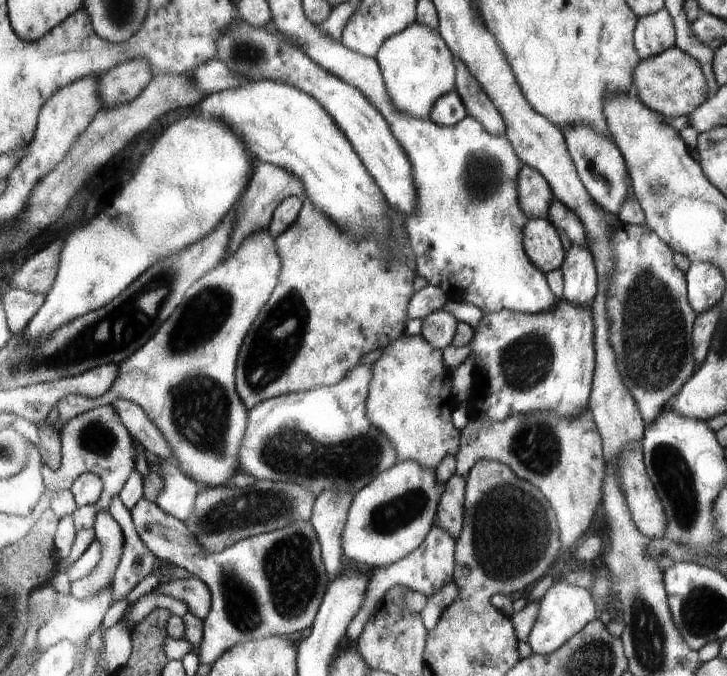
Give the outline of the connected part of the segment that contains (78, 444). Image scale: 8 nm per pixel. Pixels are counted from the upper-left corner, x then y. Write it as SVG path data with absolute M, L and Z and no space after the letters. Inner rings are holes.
M104 405L96 407L67 423L63 430L63 464L58 469L43 470L47 490L51 495L72 491L74 483L84 473L99 474L105 482L105 491L97 505L100 511L110 511L116 497L130 480L138 466L137 440L125 425L117 408Z

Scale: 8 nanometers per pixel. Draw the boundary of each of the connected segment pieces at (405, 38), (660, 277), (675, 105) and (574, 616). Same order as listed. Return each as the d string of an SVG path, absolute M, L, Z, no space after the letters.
M414 21L384 41L375 59L380 64L385 85L394 106L416 118L428 119L434 104L450 90L454 90L454 57L439 32Z
M619 222L611 231L615 246L617 267L611 279L609 290L610 328L612 332L609 341L617 355L617 367L621 378L628 387L630 394L637 401L642 418L646 425L652 424L666 402L680 392L680 388L694 374L697 363L693 355L693 325L696 324L697 314L688 299L688 280L685 274L675 265L673 249L646 223L635 225Z
M674 46L656 57L641 60L634 69L630 89L650 110L668 121L678 116L689 116L708 98L708 82L698 59Z
M566 582L553 583L539 601L538 614L530 629L527 642L534 653L541 655L556 652L570 637L597 618L595 600L589 590Z

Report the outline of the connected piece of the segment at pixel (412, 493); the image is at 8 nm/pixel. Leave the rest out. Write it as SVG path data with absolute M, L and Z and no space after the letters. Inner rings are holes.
M398 461L354 495L344 532L342 558L374 570L387 567L416 550L436 524L441 492L436 469L418 461Z

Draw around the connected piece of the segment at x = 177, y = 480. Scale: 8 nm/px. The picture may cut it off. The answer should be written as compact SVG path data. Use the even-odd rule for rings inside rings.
M166 459L159 461L160 476L164 488L158 497L158 506L169 515L175 516L183 523L190 518L201 489L200 484L185 476L180 466L173 465Z

